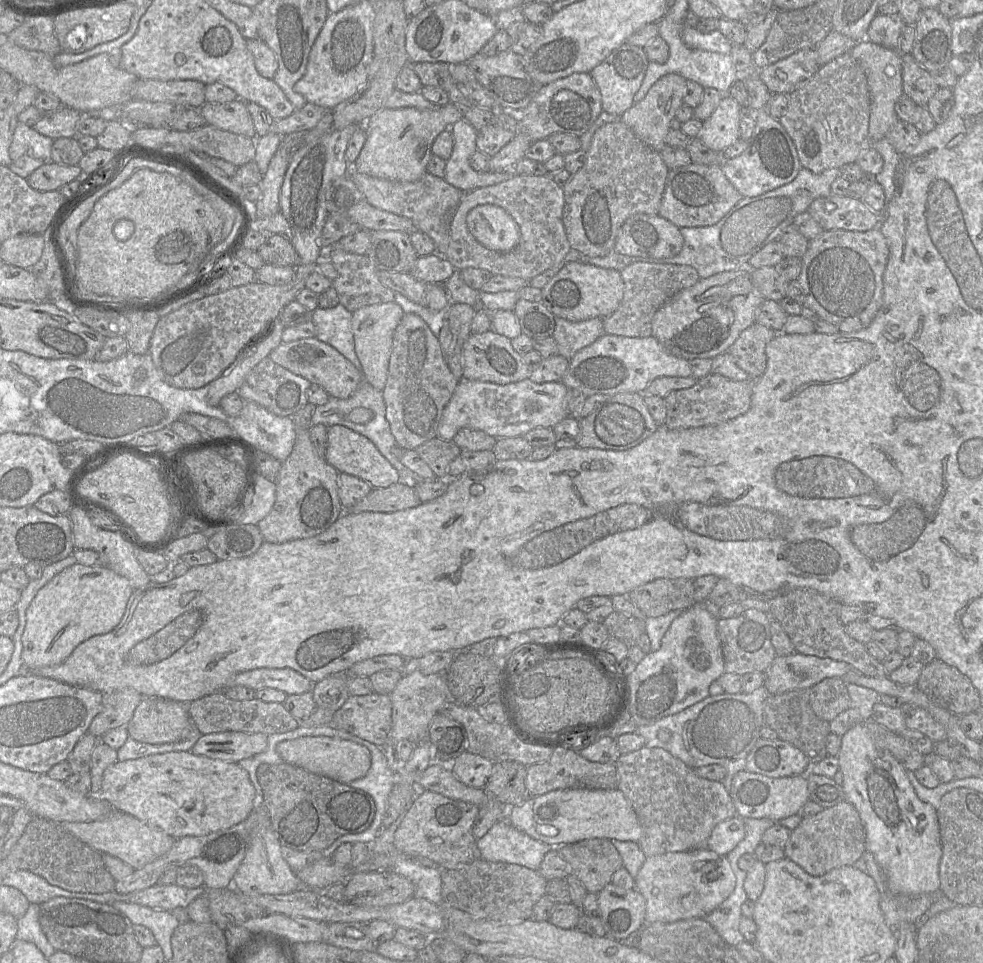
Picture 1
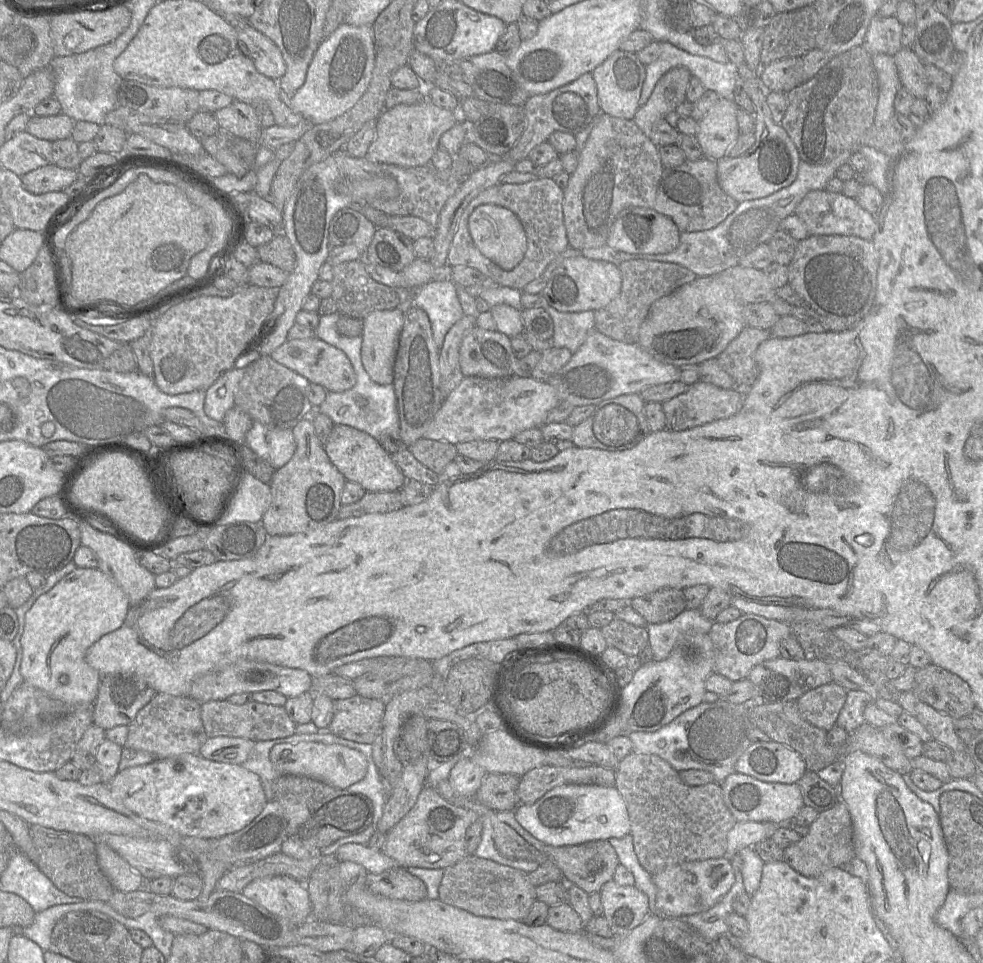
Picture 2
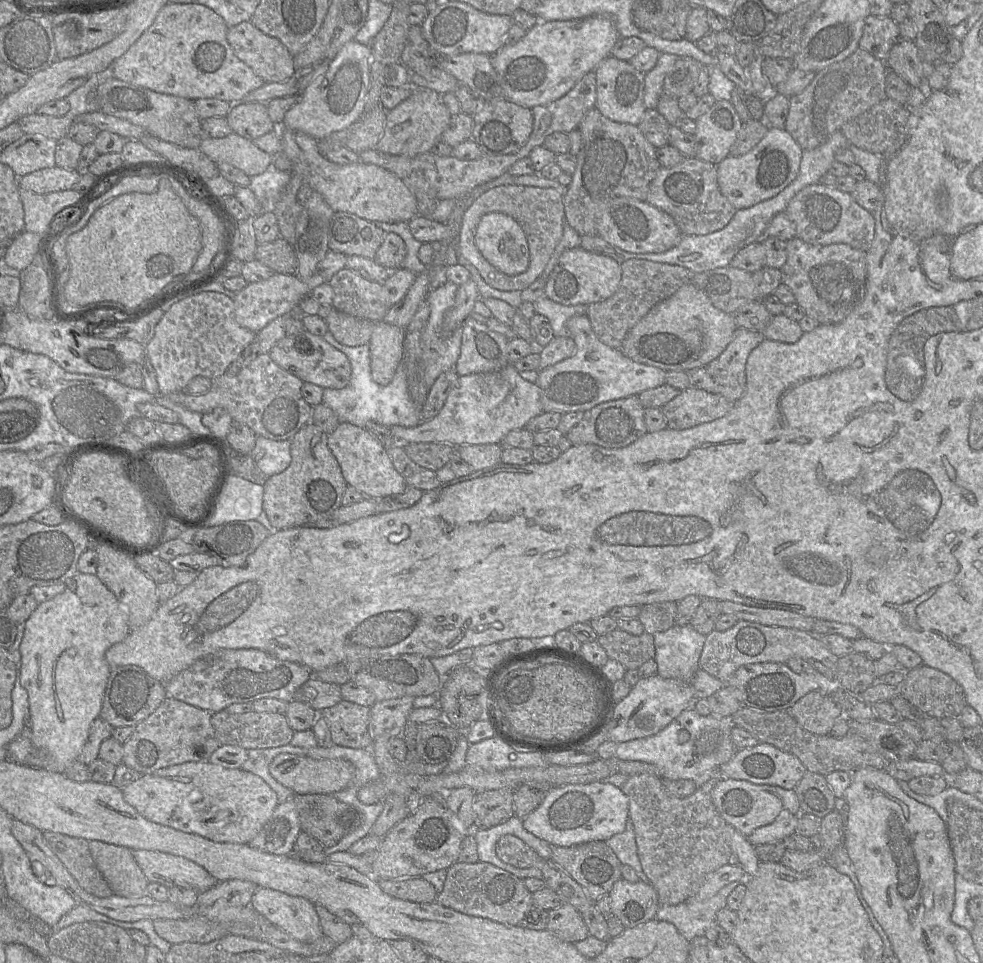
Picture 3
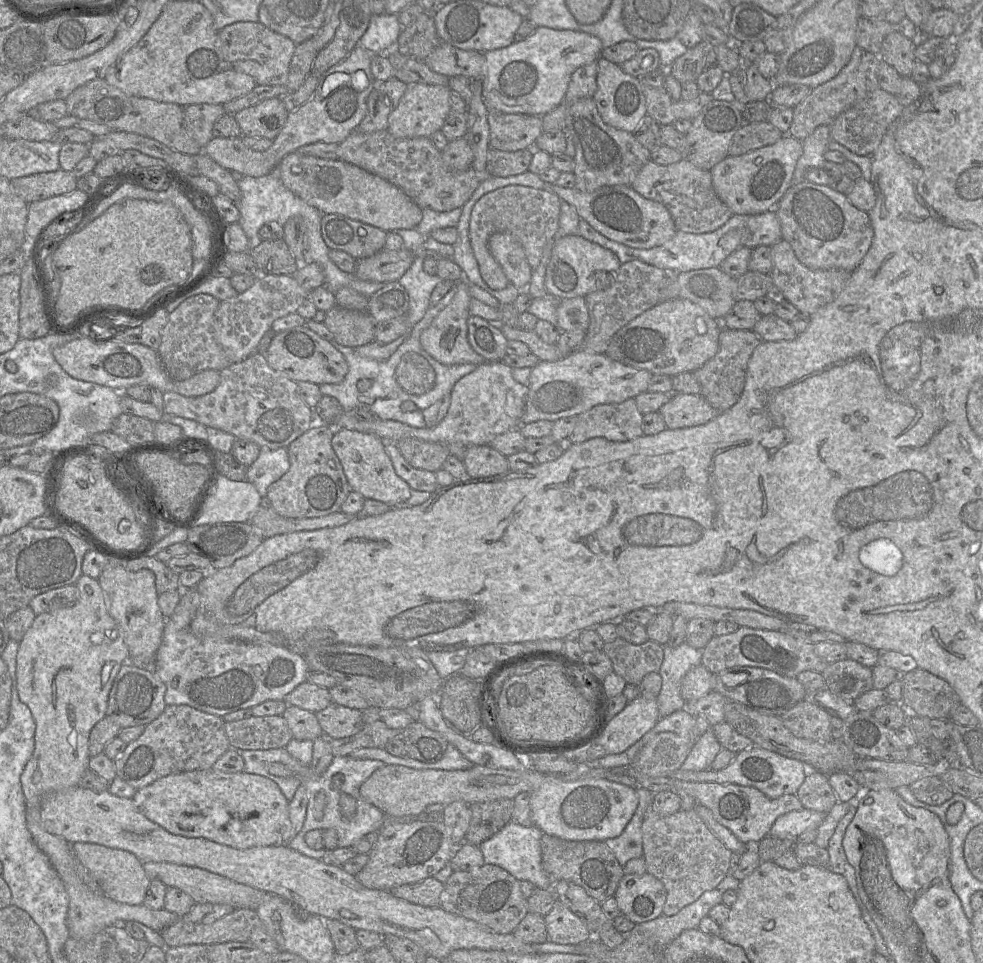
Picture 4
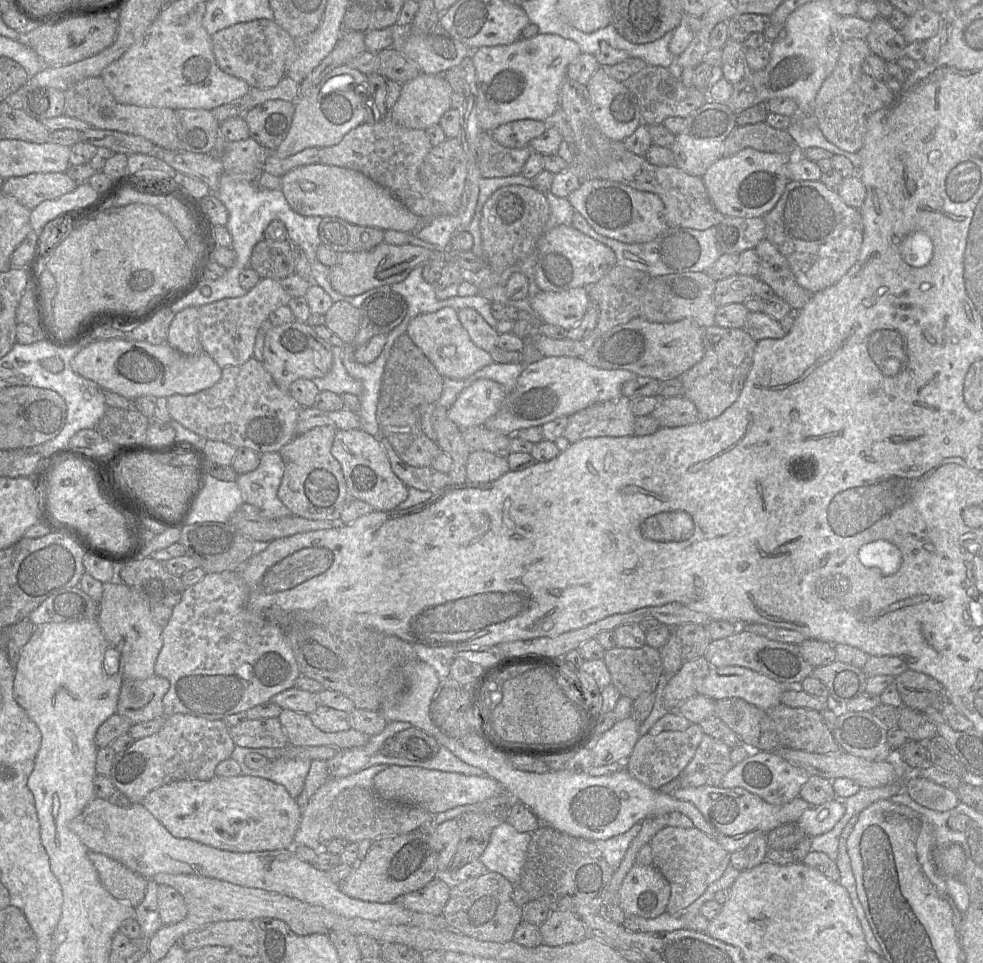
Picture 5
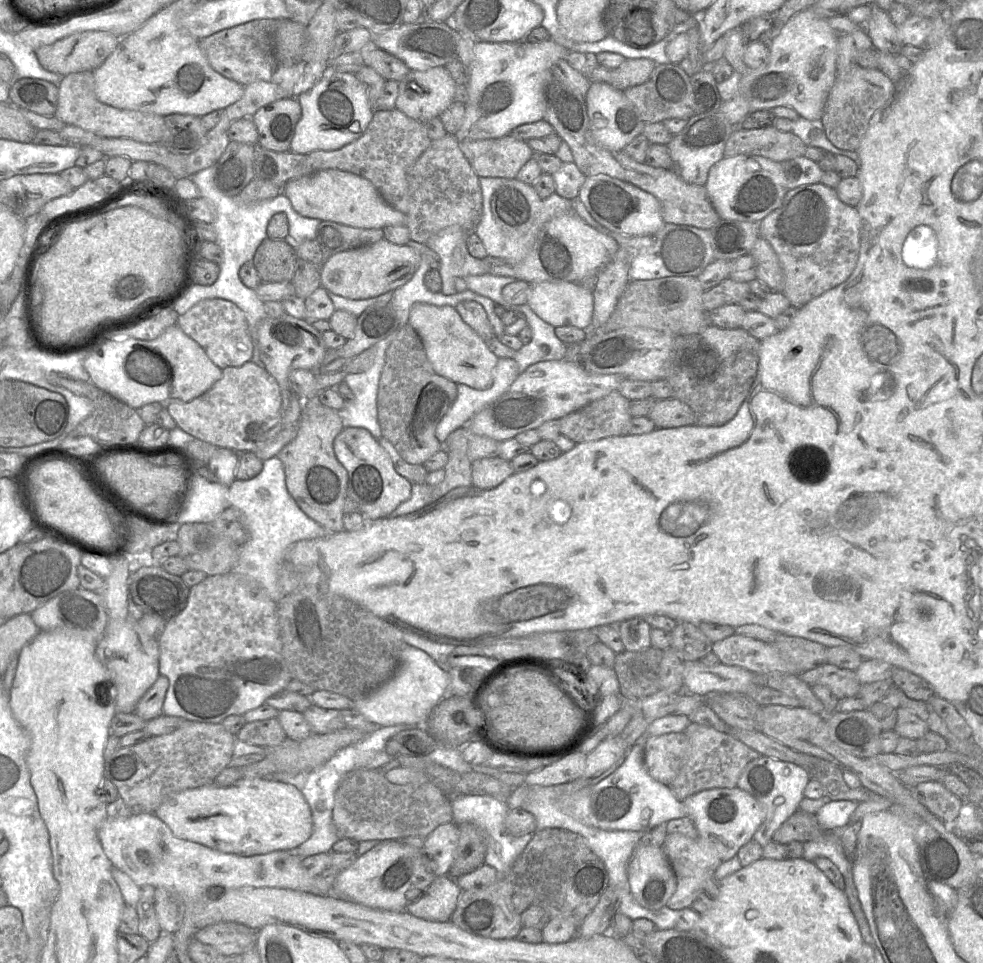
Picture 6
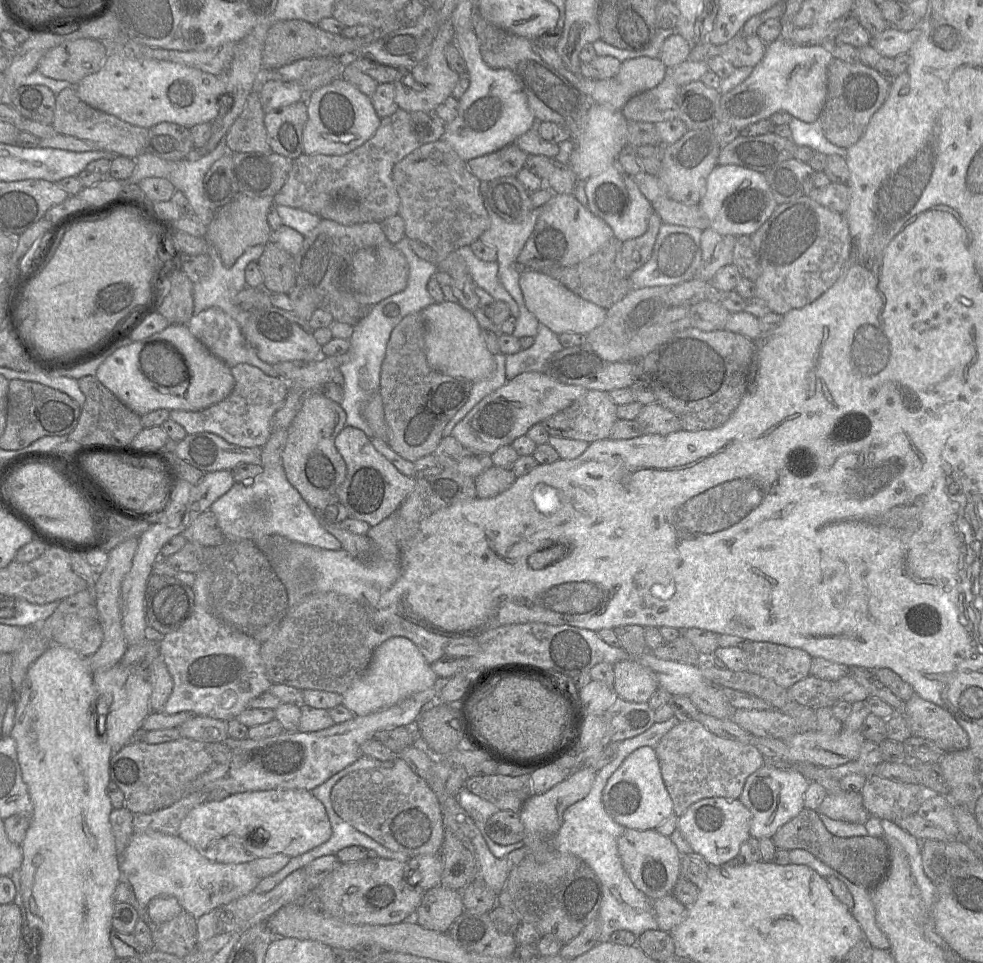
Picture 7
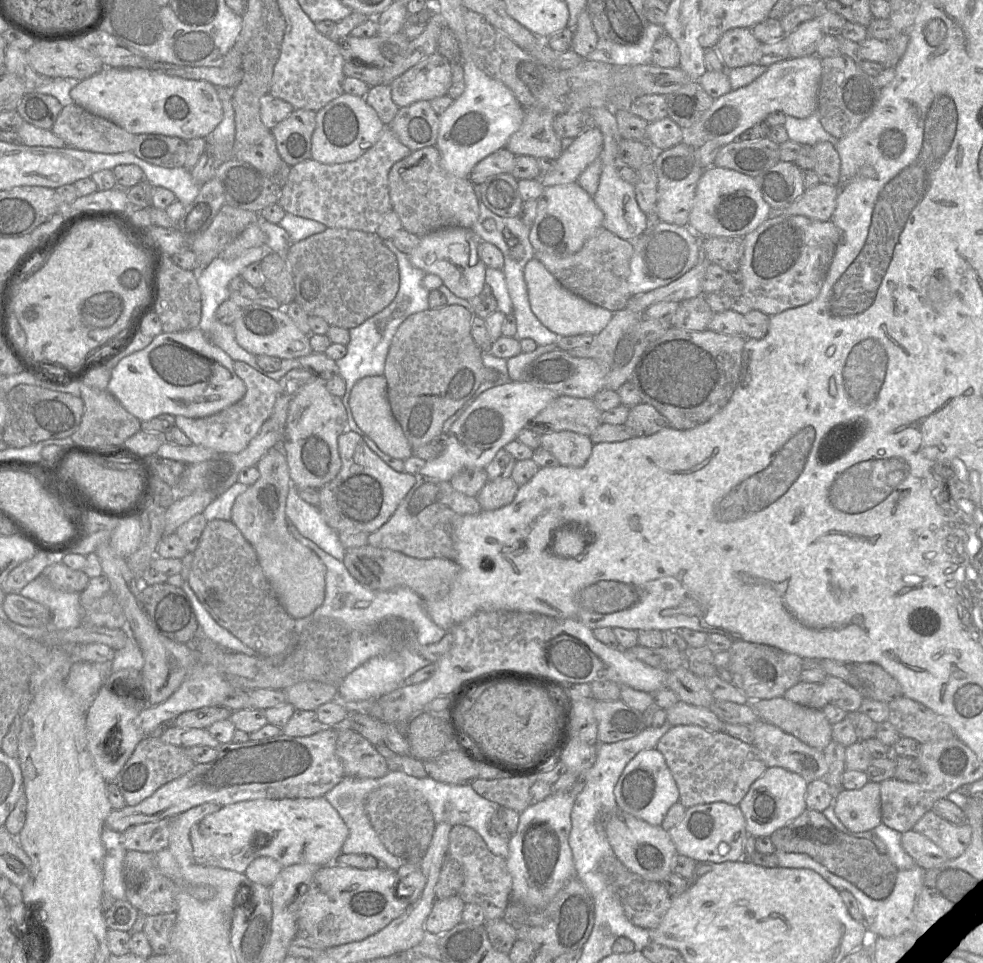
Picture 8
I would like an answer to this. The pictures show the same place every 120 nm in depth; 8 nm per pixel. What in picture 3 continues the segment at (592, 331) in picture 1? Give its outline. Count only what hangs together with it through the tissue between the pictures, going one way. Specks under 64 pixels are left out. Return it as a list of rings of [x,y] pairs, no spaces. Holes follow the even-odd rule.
[[[543,296],[533,302],[535,313],[547,317],[554,337],[567,337],[567,321],[574,316],[587,316],[588,305],[565,306]]]

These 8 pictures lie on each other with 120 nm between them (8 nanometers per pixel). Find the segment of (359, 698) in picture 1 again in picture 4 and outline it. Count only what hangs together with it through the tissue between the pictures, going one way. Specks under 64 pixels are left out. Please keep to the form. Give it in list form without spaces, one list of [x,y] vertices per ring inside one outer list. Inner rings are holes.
[[[332,702],[315,713],[323,733],[328,738],[340,739],[357,734],[363,727],[363,711]]]

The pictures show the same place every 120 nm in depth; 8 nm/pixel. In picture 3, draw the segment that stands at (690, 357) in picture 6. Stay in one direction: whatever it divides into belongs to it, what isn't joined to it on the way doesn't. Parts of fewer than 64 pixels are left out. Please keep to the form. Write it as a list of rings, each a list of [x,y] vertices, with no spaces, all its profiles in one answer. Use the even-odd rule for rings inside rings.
[[[737,328],[726,349],[708,365],[706,369],[718,385],[719,394],[732,403],[736,403],[746,389],[746,362],[751,351],[763,340],[762,331]]]

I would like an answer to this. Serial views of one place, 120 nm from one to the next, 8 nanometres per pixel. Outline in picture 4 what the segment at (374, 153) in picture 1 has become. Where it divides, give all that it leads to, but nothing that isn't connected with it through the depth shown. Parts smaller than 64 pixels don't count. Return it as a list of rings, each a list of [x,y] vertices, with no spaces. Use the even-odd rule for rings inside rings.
[[[407,84],[398,105],[389,113],[388,132],[397,138],[429,138],[434,132],[441,130],[450,112],[450,93],[449,87],[444,85]]]

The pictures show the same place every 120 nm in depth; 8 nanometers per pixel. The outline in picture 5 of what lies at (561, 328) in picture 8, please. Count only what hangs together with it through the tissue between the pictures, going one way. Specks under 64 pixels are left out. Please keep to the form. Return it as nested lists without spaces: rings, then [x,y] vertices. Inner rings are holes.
[[[579,287],[562,292],[540,290],[529,301],[543,323],[569,331],[582,321],[587,312],[588,288]]]

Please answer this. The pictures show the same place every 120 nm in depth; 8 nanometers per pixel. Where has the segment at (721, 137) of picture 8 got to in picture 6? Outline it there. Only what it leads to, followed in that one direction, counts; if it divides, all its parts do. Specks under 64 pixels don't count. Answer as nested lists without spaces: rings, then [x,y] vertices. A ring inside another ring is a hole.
[[[810,7],[796,13],[772,41],[769,47],[769,62],[756,69],[748,69],[743,74],[738,94],[747,101],[750,112],[786,106],[793,108],[800,117],[807,120],[821,119],[827,97],[836,79],[837,41],[838,38],[827,23],[827,19],[818,17]]]

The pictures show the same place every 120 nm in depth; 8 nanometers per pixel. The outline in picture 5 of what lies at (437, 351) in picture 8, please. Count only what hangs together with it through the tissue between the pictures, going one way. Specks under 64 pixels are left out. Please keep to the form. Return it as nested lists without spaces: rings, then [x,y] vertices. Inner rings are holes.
[[[407,333],[396,340],[382,378],[377,419],[381,437],[386,438],[410,466],[431,467],[433,460],[442,452],[437,442],[428,438],[422,430],[420,407],[440,399],[443,381],[444,377]]]

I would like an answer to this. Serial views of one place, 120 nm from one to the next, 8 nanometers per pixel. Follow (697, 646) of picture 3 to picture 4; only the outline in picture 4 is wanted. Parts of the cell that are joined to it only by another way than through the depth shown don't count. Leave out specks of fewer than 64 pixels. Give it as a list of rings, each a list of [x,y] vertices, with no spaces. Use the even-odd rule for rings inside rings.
[[[686,642],[677,647],[663,647],[664,658],[659,670],[662,685],[656,700],[660,718],[685,708],[686,701],[681,696],[681,681],[691,668],[702,664],[702,650]]]

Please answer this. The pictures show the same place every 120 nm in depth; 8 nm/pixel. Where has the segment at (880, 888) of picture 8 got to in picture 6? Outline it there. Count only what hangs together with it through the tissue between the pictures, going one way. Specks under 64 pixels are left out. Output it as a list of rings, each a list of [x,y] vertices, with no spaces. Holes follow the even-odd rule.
[[[797,810],[773,834],[772,841],[787,845],[792,841],[813,841],[826,831],[821,827],[816,814]]]

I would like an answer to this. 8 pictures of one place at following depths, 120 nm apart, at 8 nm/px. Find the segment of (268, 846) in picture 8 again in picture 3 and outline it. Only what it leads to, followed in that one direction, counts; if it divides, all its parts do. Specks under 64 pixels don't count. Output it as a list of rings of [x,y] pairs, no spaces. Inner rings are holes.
[[[185,762],[141,775],[122,788],[124,800],[144,818],[213,842],[248,844],[263,828],[279,804],[276,793],[259,776],[241,768],[227,769],[210,762]]]

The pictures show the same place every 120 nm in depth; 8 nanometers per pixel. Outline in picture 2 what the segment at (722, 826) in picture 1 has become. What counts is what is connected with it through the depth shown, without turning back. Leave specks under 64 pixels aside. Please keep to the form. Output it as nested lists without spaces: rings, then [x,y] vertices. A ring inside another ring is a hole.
[[[736,822],[727,835],[727,851],[724,857],[732,857],[745,847],[770,839],[780,827],[774,822]]]

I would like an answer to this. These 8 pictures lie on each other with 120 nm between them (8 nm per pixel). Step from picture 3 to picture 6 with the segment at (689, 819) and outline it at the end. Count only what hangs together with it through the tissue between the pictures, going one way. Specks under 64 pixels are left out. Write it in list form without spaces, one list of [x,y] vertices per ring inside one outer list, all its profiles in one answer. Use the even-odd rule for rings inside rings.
[[[680,833],[668,834],[662,845],[677,878],[677,888],[666,906],[673,910],[691,907],[695,898],[704,891],[706,881],[713,877],[723,863],[716,848],[708,841],[697,837],[689,838]]]

